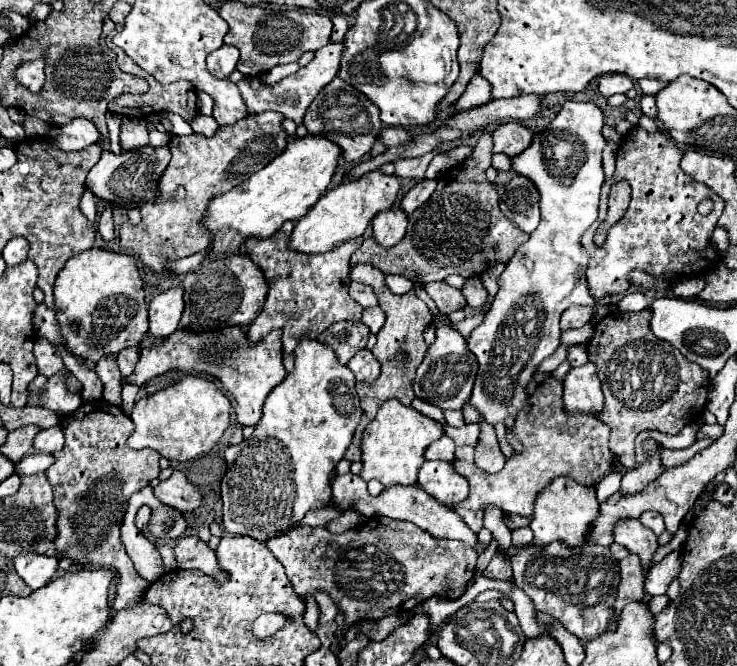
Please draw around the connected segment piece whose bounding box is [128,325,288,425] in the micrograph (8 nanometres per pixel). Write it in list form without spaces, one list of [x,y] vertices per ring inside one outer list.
[[[240,325],[202,333],[194,333],[192,329],[182,327],[170,337],[162,339],[158,345],[142,347],[140,361],[128,381],[141,387],[150,379],[164,375],[168,371],[196,371],[218,379],[222,387],[230,391],[236,399],[236,419],[240,425],[256,425],[260,421],[264,399],[288,375],[282,365],[280,331],[272,331],[266,339],[252,343],[248,339],[248,333]]]

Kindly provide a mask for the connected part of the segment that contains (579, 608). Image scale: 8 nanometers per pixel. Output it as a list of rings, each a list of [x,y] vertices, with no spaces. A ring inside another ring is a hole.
[[[550,543],[546,547],[528,547],[512,559],[512,571],[514,571],[516,587],[522,589],[532,599],[536,611],[550,613],[582,643],[596,639],[606,629],[616,625],[612,607],[616,599],[616,587],[620,583],[620,571],[618,571],[618,559],[612,557],[608,547],[600,547],[600,545],[564,547],[564,543]]]

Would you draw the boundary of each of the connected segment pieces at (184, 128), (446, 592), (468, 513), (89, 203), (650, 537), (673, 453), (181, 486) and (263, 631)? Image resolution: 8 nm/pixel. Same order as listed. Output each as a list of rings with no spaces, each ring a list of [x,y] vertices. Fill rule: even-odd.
[[[166,113],[166,119],[172,123],[172,133],[174,135],[190,135],[192,133],[192,127],[178,115],[174,113]]]
[[[388,517],[366,519],[364,523],[340,535],[330,533],[326,527],[304,525],[292,529],[288,535],[268,539],[266,545],[272,551],[272,555],[284,565],[294,591],[300,597],[306,595],[314,597],[318,591],[328,593],[338,605],[338,609],[344,613],[348,627],[356,621],[364,621],[364,619],[376,621],[400,613],[402,609],[410,611],[430,597],[458,599],[472,581],[478,559],[476,551],[472,551],[472,547],[468,547],[466,543],[436,539],[408,521],[392,521]]]
[[[548,377],[544,383],[536,387],[532,393],[532,409],[526,415],[518,413],[516,423],[512,427],[514,435],[522,441],[524,451],[510,457],[500,473],[486,473],[474,463],[472,447],[458,447],[454,469],[464,475],[470,483],[470,495],[454,507],[454,511],[466,521],[472,531],[482,529],[482,509],[486,505],[496,505],[504,513],[514,513],[522,517],[532,515],[532,503],[546,485],[550,485],[556,477],[572,477],[586,487],[596,487],[608,471],[612,471],[612,453],[608,449],[608,433],[610,427],[596,417],[590,415],[566,415],[562,405],[562,381]]]
[[[84,191],[82,201],[80,201],[80,209],[88,221],[92,221],[92,223],[96,221],[96,203],[94,203],[94,195],[90,191]]]
[[[638,519],[618,523],[614,529],[614,542],[624,545],[628,551],[638,553],[644,571],[652,567],[652,557],[658,549],[658,537],[654,531],[648,531]]]
[[[709,438],[697,440],[690,448],[686,449],[667,449],[660,445],[662,450],[661,461],[662,469],[672,469],[672,467],[678,467],[682,463],[686,463],[688,459],[691,459],[696,453],[705,449],[712,444],[712,440]]]
[[[178,471],[180,475],[172,475],[170,479],[166,481],[160,481],[156,487],[154,487],[154,495],[170,505],[170,507],[176,507],[178,511],[182,513],[190,513],[194,511],[196,507],[200,507],[200,501],[202,501],[202,495],[198,493],[198,489],[186,479],[186,475],[182,471]]]
[[[266,613],[266,615],[260,615],[256,621],[254,621],[254,635],[258,639],[266,639],[266,637],[272,637],[276,631],[280,631],[280,627],[284,627],[284,623],[288,617],[282,615],[282,613]]]

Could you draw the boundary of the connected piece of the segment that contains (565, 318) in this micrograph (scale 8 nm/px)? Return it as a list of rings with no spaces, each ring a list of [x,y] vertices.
[[[570,307],[564,311],[560,319],[560,327],[564,331],[574,327],[584,327],[586,323],[590,323],[590,319],[592,319],[592,307]]]

